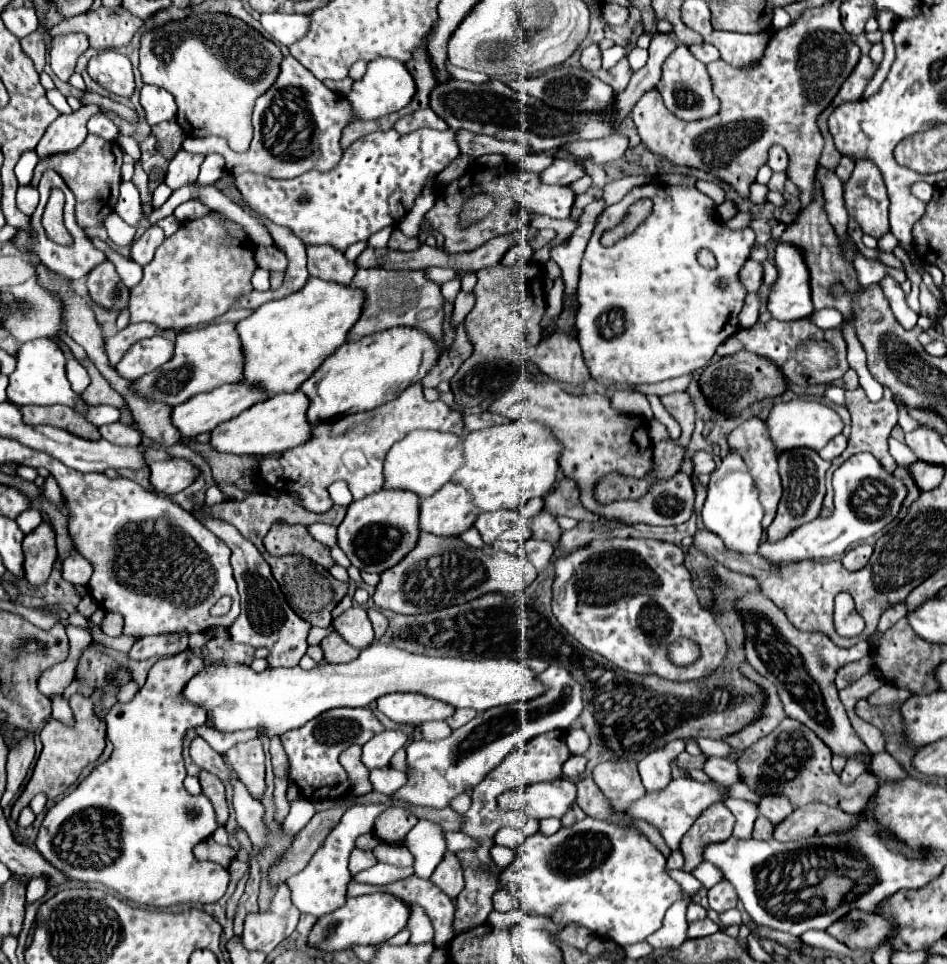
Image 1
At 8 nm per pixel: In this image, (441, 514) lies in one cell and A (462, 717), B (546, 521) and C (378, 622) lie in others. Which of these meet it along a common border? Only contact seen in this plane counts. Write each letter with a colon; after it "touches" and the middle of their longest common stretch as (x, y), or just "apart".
A: apart
B: apart
C: apart

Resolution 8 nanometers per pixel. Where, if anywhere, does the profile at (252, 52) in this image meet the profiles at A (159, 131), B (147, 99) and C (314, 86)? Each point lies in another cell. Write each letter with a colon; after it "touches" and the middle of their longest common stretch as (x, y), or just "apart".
A: touches (181, 128)
B: touches (168, 92)
C: touches (251, 119)

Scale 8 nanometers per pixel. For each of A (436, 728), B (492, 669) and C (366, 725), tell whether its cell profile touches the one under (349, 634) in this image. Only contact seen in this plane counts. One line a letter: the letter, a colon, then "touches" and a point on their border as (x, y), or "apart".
A: apart
B: touches (368, 645)
C: apart

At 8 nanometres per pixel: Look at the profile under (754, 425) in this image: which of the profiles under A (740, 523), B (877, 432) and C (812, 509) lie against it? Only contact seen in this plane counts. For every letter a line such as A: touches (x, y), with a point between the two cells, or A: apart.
A: touches (754, 484)
B: apart
C: touches (781, 492)

